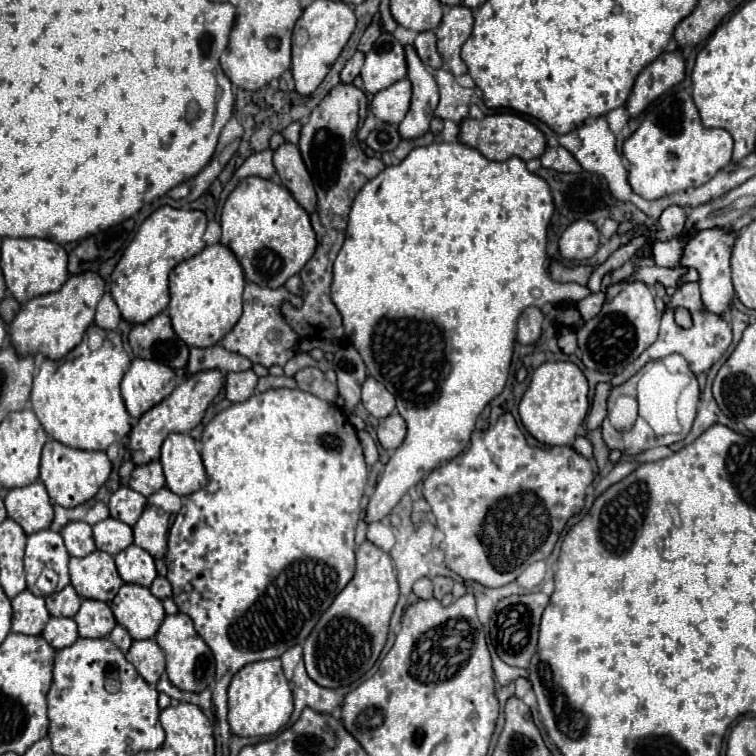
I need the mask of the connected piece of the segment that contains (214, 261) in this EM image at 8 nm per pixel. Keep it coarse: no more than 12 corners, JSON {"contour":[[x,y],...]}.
{"contour":[[206,246],[170,272],[168,314],[188,346],[242,316],[244,270]]}

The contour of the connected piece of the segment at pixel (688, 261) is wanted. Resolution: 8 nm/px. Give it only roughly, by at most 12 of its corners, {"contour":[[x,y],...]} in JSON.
{"contour":[[720,226],[688,238],[680,266],[698,270],[712,314],[734,298],[730,254],[738,234]]}

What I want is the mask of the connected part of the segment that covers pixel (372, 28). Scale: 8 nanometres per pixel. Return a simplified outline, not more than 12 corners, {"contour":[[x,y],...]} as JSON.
{"contour":[[370,24],[360,38],[358,52],[368,54],[380,34],[378,24]]}

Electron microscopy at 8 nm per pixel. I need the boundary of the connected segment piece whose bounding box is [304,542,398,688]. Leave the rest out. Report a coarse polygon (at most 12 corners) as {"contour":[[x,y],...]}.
{"contour":[[364,542],[356,572],[304,644],[324,688],[378,660],[398,602],[390,554]]}

